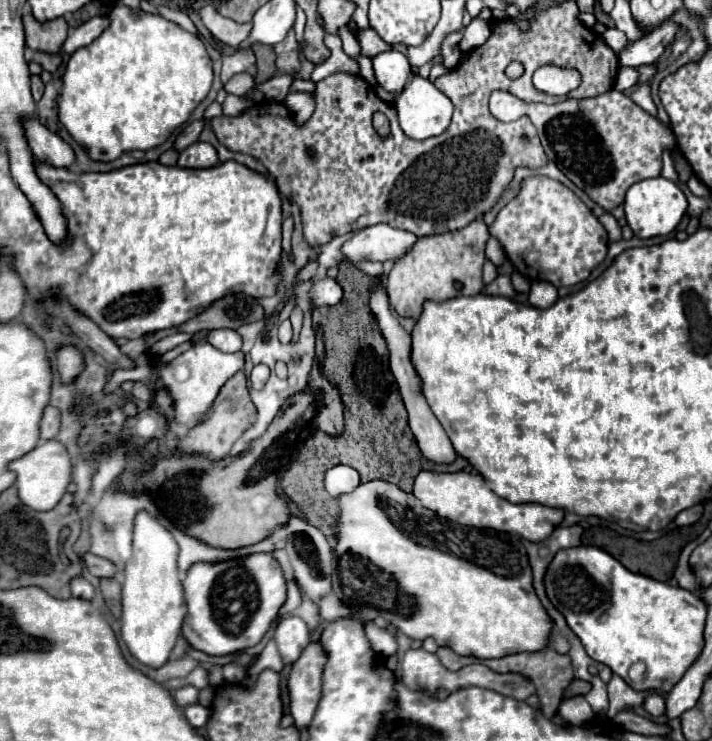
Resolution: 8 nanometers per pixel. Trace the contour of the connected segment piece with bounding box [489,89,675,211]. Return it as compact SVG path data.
M617 89L589 99L569 97L553 105L525 103L507 91L495 91L489 99L489 111L499 121L513 121L527 115L539 131L547 157L605 211L621 205L625 191L633 183L659 177L661 151L675 145L671 129Z

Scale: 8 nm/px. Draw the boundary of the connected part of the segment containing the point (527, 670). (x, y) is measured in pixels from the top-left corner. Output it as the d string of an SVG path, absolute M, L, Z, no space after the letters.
M545 647L541 651L525 651L525 653L511 653L511 655L505 655L501 659L487 659L483 661L489 669L497 671L497 673L521 673L525 677L529 677L537 689L537 697L539 697L539 703L541 703L541 713L551 719L557 709L559 709L559 703L561 703L561 697L563 697L563 691L565 687L573 681L573 671L571 671L571 659L569 655L561 655L557 653L553 647Z

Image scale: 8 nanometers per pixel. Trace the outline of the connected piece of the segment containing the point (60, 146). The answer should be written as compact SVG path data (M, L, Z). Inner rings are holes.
M31 117L21 119L21 125L25 129L27 143L39 161L49 163L53 167L69 167L73 163L73 149L59 135L51 133L45 125Z

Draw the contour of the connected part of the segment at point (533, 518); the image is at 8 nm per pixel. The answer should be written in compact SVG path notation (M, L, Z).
M421 471L415 479L413 495L421 501L423 507L435 511L439 517L449 519L459 525L467 527L481 527L481 529L495 529L495 531L513 531L521 535L523 539L529 541L543 541L551 529L563 519L561 509L545 507L539 503L523 503L523 505L513 505L501 497L497 497L487 483L483 481L481 475L457 471L457 473L431 473L431 471Z

